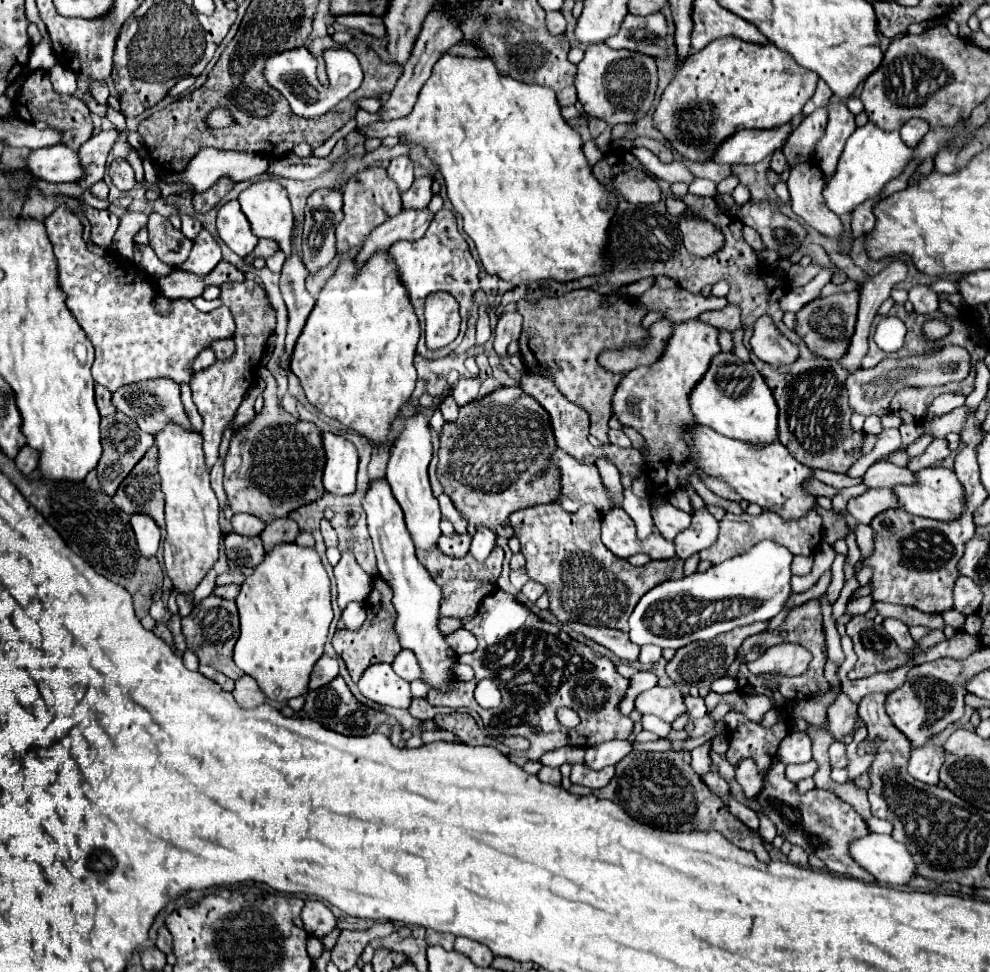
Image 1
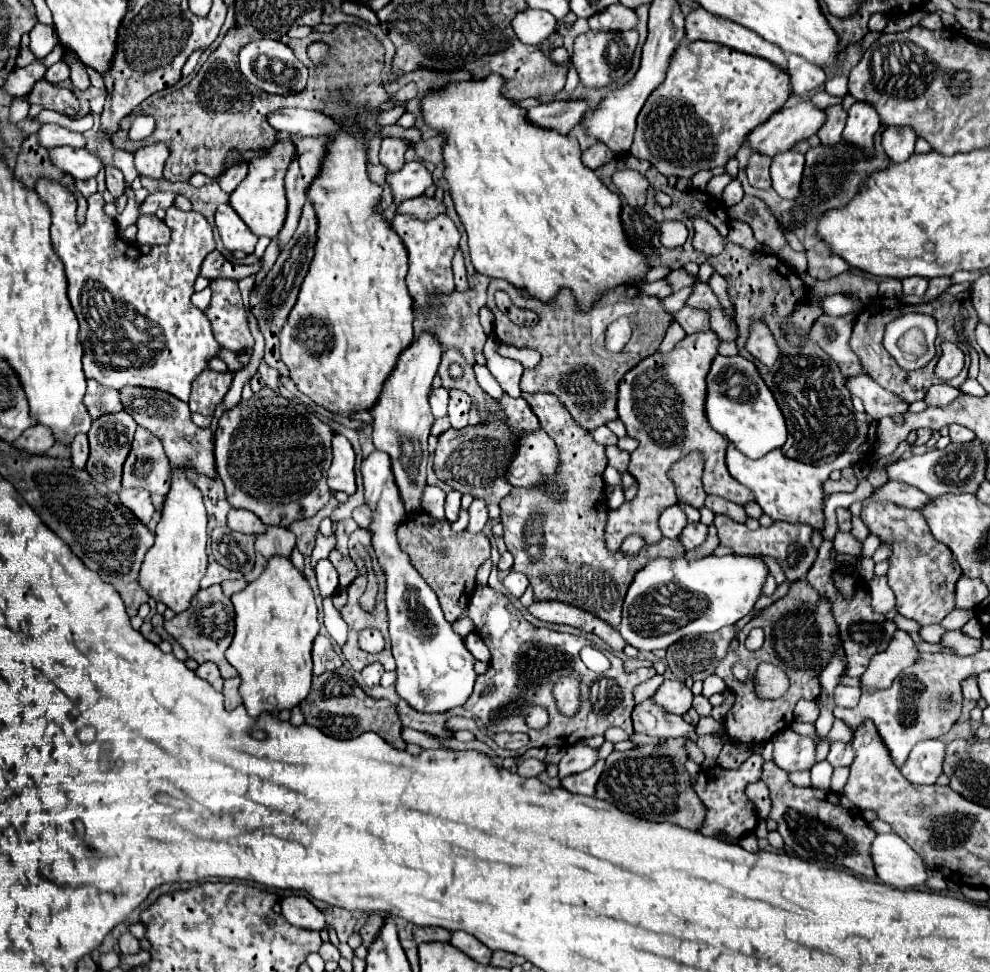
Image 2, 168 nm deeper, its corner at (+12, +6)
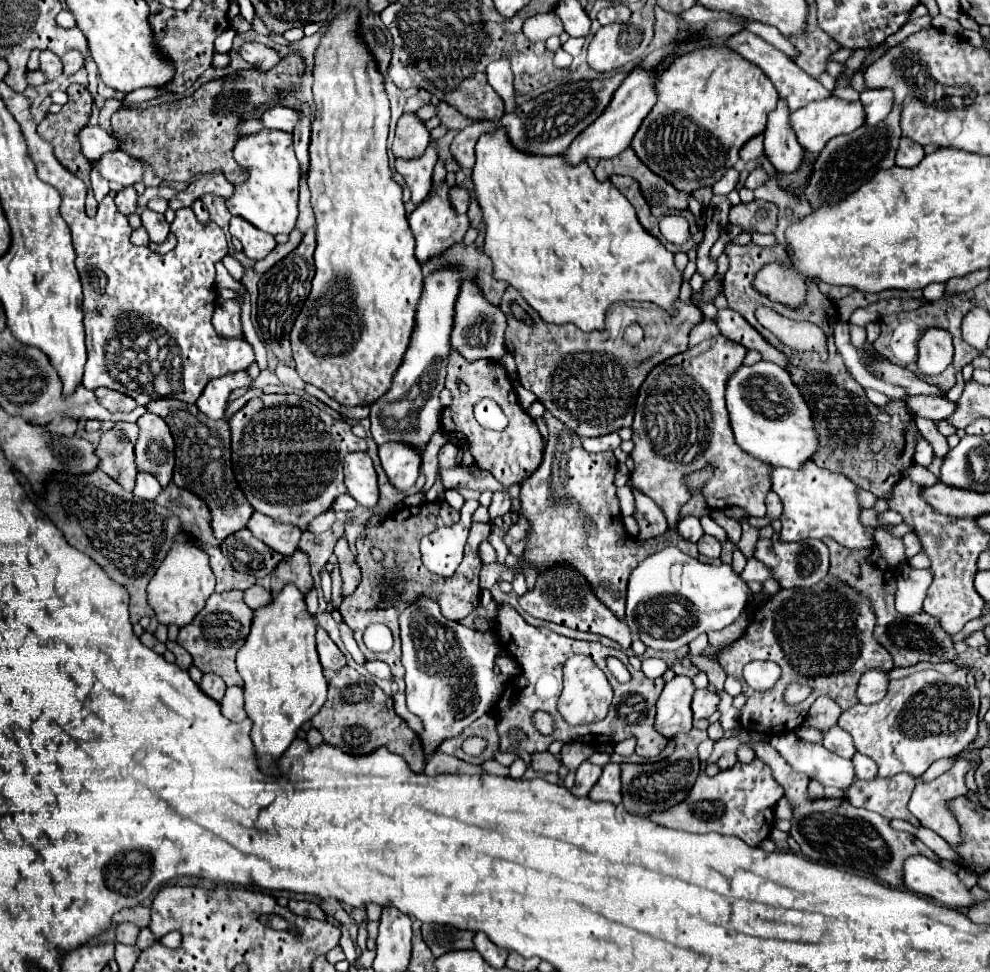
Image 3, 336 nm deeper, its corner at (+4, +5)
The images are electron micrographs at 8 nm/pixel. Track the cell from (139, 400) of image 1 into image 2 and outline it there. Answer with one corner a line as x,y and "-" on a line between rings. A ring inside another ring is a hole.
124,388
120,392
120,398
122,398
124,410
140,426
152,430
152,434
156,434
162,440
172,468
196,470
198,474
204,474
208,478
218,476
214,468
214,434
210,428
200,428
192,422
190,408
186,402
180,402
178,398
172,398
170,394
164,394
164,392
144,390
144,388

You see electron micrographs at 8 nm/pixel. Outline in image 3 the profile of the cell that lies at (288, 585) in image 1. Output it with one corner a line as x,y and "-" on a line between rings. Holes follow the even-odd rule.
288,585
280,595
254,611
252,629
238,651
236,665
244,679
246,713
254,721
252,743
266,771
294,741
300,725
320,711
326,701
326,679
316,651
316,619
308,613
304,595

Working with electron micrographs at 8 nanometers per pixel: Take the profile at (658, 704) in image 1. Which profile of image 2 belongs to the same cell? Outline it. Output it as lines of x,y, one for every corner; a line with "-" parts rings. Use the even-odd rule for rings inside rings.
666,680
652,698
668,712
684,716
692,708
694,694
682,680

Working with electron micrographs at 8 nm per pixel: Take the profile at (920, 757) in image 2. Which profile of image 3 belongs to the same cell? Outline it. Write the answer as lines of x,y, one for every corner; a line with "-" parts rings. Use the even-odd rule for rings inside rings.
956,757
956,761
954,761
954,765
952,765
952,769
948,769
946,773
942,773
940,777
936,777
936,779
932,779
932,781
924,781
922,777
916,777
916,787
914,787
914,793
912,793
912,797
910,797
910,811
912,811
912,815
916,815
918,817
918,821
924,825
924,827
928,827
928,829
932,829
932,831
936,831
942,839
946,839
948,843
958,843
960,839
958,839
958,823
956,823
956,819
952,817
952,813
948,811
948,807
946,807
946,803
952,799
952,797
956,797
956,795
966,795
968,793
968,789
966,789
966,785
964,785
964,773
968,771
968,759
964,759
964,757

